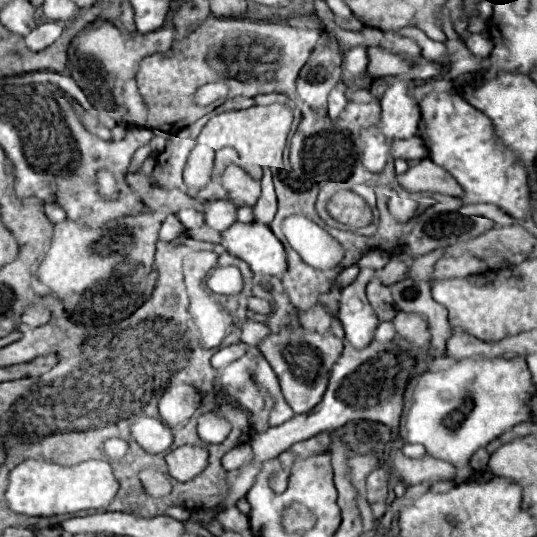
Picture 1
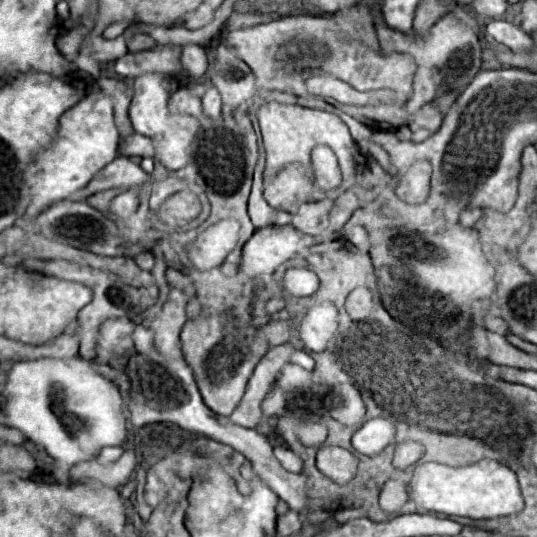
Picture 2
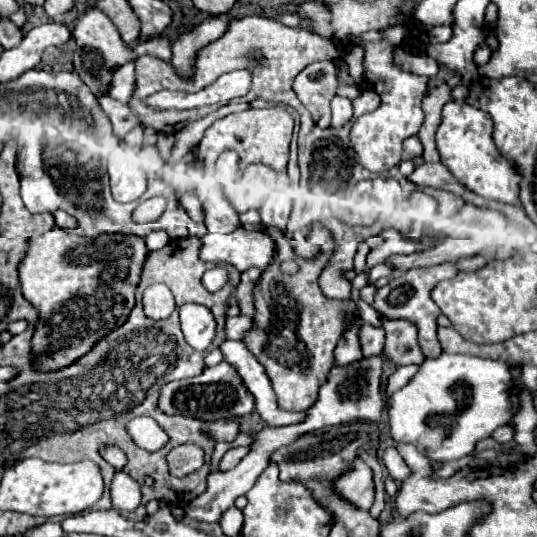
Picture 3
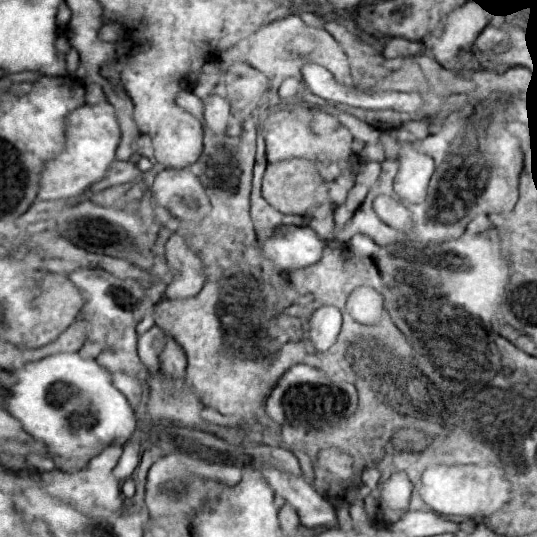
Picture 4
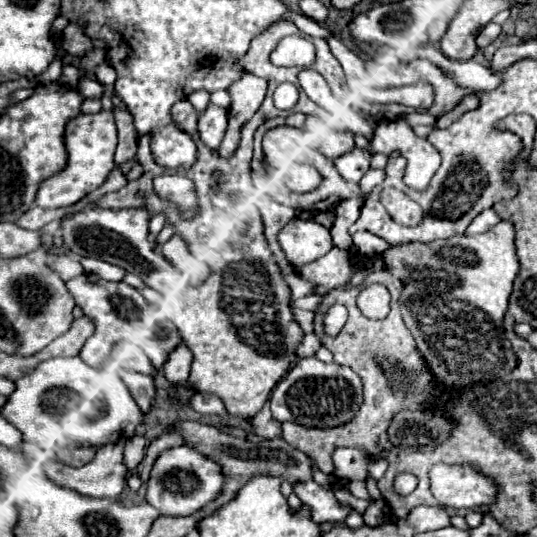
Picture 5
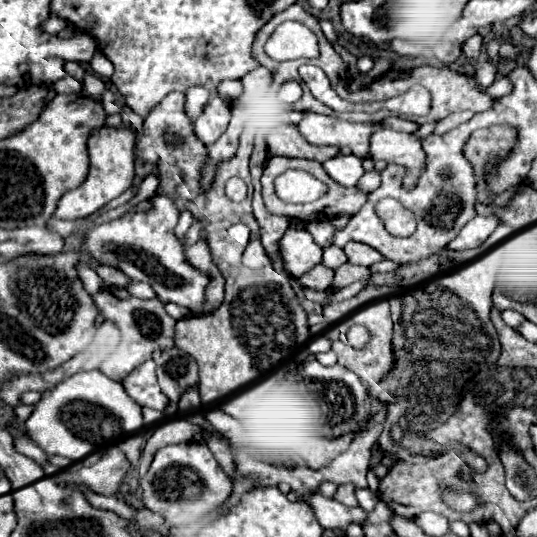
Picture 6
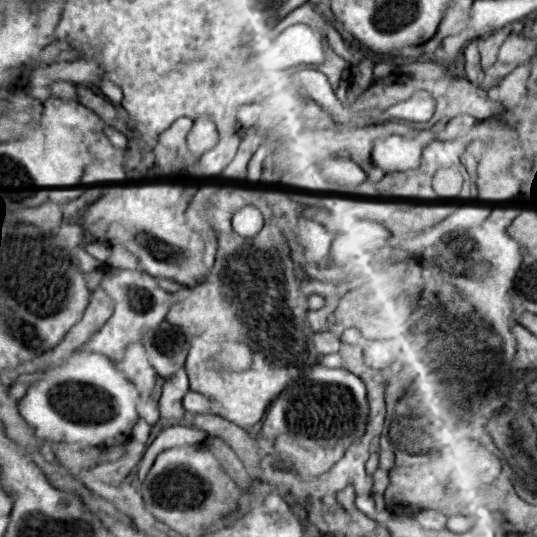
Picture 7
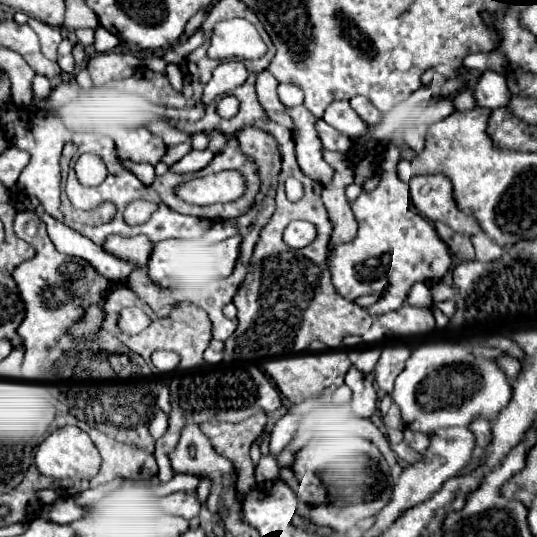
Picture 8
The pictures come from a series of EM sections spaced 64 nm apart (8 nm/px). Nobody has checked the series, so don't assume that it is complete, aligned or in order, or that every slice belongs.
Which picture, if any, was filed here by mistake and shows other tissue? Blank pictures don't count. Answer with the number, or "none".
none

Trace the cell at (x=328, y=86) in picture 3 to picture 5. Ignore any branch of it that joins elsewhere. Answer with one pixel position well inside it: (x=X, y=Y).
(x=247, y=95)

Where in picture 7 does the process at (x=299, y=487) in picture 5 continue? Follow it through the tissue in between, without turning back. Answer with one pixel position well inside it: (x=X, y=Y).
(x=353, y=522)

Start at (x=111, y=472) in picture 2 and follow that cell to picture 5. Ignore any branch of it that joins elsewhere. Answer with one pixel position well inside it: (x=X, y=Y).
(x=135, y=445)

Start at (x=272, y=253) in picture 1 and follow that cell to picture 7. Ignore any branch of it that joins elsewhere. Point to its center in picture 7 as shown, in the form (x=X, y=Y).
(x=315, y=241)

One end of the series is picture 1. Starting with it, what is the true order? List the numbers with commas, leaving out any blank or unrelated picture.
1, 2, 3, 4, 5, 6, 7, 8

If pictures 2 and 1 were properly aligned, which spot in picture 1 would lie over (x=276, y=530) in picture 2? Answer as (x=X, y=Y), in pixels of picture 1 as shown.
(x=248, y=527)

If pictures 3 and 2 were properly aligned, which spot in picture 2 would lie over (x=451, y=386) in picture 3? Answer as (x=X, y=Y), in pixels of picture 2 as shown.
(x=68, y=388)

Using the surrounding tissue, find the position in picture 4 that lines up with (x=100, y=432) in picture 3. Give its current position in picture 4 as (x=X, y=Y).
(x=419, y=434)

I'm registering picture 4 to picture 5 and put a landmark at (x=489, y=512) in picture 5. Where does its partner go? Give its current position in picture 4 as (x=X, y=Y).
(x=484, y=518)

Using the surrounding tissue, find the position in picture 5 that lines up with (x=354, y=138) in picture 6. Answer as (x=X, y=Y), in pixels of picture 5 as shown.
(x=364, y=130)

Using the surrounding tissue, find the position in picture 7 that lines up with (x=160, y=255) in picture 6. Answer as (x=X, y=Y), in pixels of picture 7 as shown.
(x=150, y=227)

